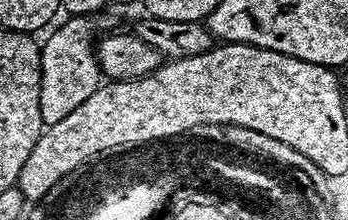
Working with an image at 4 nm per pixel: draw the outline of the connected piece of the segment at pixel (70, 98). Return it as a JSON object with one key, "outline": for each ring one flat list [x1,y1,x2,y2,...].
{"outline":[[69,16,66,21,66,24,59,25,60,23,58,23,48,33,50,36,46,38,45,44,43,40,40,45,39,114,42,125,45,126,67,118,67,114,71,114,71,110,75,110,75,106,83,106,83,102,87,102,87,98,91,98,91,94,95,94,95,90,103,83,101,67,97,64,95,51,94,21,87,16]]}

